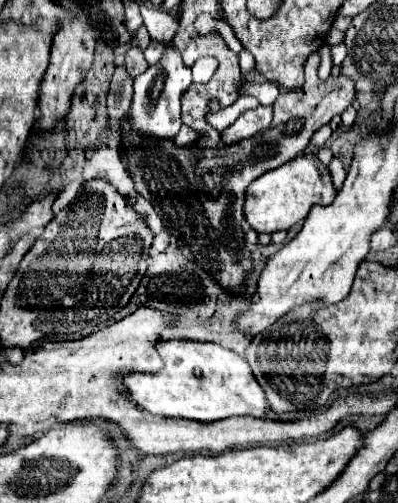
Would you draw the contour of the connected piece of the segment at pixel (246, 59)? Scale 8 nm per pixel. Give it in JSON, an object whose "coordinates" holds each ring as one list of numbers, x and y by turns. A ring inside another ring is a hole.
{"coordinates":[[243,49,243,51,239,53,239,63,241,63,241,73,243,73,243,75,255,71,255,59,253,59,253,55,251,55,247,49]]}

